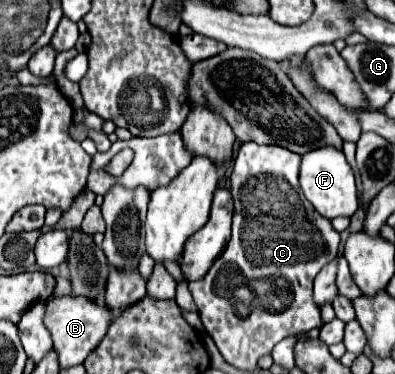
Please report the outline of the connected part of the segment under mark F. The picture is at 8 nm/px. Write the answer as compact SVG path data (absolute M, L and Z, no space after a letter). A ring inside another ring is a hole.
M323 146L323 148L315 148L309 150L301 156L301 190L305 194L305 198L313 204L313 208L333 220L337 216L353 216L355 210L359 208L359 200L357 200L357 190L355 190L355 176L351 166L347 164L345 156L341 150L333 148L333 146Z

